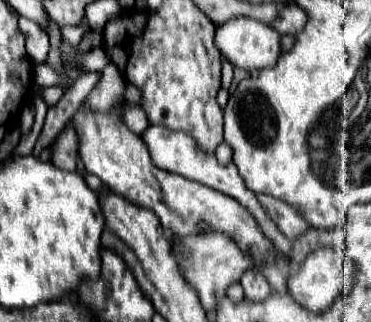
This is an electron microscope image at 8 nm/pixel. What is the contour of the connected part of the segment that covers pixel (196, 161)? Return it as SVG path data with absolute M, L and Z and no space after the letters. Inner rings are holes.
M150 125L150 127L142 133L142 139L146 139L146 145L150 147L150 155L152 155L154 163L158 163L158 167L162 167L164 171L178 173L178 175L182 175L182 177L186 177L186 179L198 181L198 183L202 183L202 185L208 185L208 187L212 187L212 189L218 189L218 191L222 191L224 195L230 195L232 199L236 199L236 201L254 217L254 221L256 221L256 225L260 227L260 231L272 241L272 245L274 245L280 253L284 253L284 255L290 253L290 245L292 245L290 239L286 239L286 237L278 231L276 223L270 219L270 215L268 215L266 209L260 205L260 201L256 199L256 195L254 195L252 191L246 191L246 187L244 187L244 183L242 183L242 179L240 179L238 169L234 167L234 163L220 165L218 159L216 159L212 153L202 151L202 149L196 145L194 137L190 137L190 135L184 133L184 131L172 131L172 129L168 129L168 127Z

